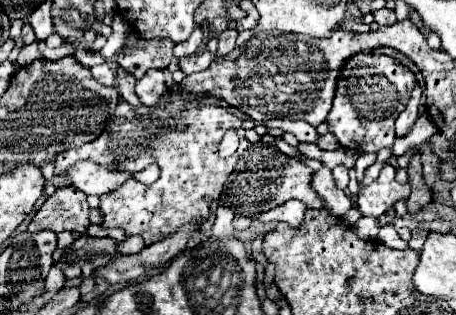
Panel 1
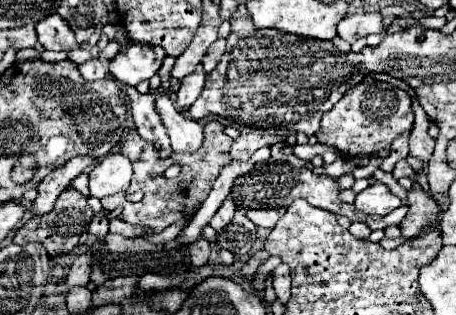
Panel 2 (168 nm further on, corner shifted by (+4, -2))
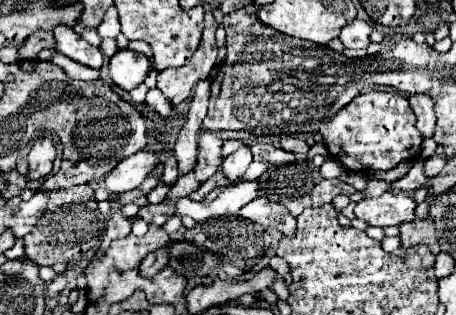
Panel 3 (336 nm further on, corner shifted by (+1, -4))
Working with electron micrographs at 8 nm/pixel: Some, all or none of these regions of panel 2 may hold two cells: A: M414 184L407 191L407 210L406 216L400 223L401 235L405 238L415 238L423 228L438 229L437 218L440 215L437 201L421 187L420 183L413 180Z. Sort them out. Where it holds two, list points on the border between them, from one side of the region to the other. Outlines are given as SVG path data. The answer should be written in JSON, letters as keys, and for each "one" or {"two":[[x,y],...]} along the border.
{"A":"one"}

